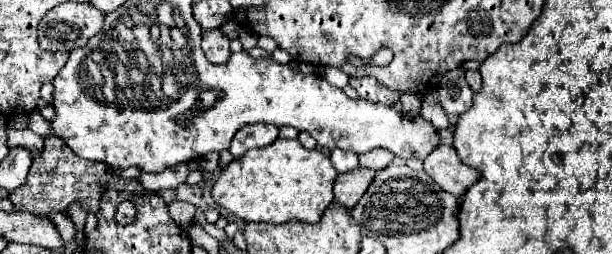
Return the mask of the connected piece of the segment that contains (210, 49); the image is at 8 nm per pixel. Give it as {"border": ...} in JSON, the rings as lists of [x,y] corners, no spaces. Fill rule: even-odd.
{"border":[[[219,28],[215,30],[203,30],[203,52],[207,56],[207,60],[211,64],[225,64],[229,58],[229,38],[225,38],[225,34],[221,34]]]}

